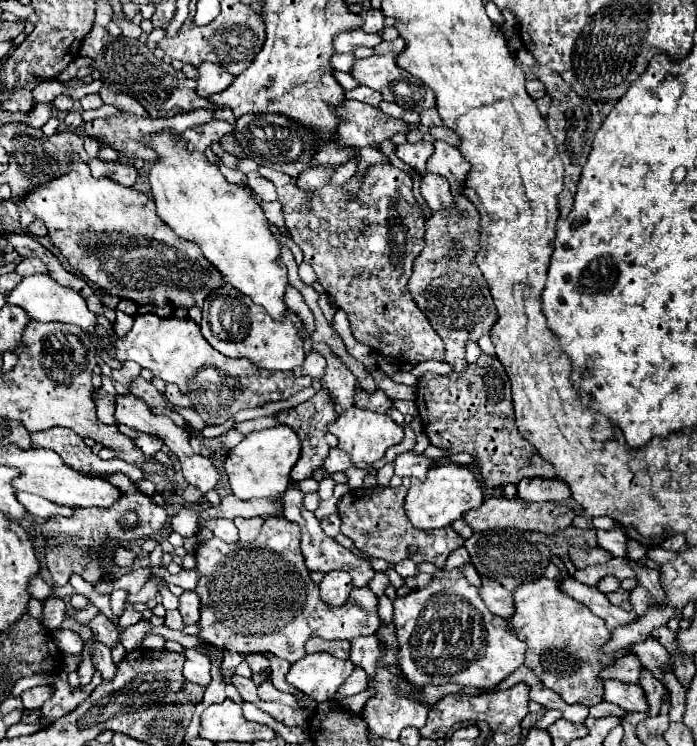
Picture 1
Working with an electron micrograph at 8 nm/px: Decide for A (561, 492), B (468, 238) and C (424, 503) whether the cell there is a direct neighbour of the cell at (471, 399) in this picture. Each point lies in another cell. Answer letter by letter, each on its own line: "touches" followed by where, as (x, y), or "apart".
A: touches (535, 477)
B: touches (462, 370)
C: touches (480, 481)

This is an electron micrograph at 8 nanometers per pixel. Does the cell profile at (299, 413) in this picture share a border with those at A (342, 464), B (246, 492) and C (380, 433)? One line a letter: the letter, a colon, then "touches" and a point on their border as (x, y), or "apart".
A: touches (324, 457)
B: touches (300, 446)
C: touches (333, 423)

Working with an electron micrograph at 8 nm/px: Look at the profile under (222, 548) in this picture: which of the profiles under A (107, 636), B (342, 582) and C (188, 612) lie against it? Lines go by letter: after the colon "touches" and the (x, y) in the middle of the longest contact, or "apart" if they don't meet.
A: apart
B: touches (327, 603)
C: touches (199, 606)

